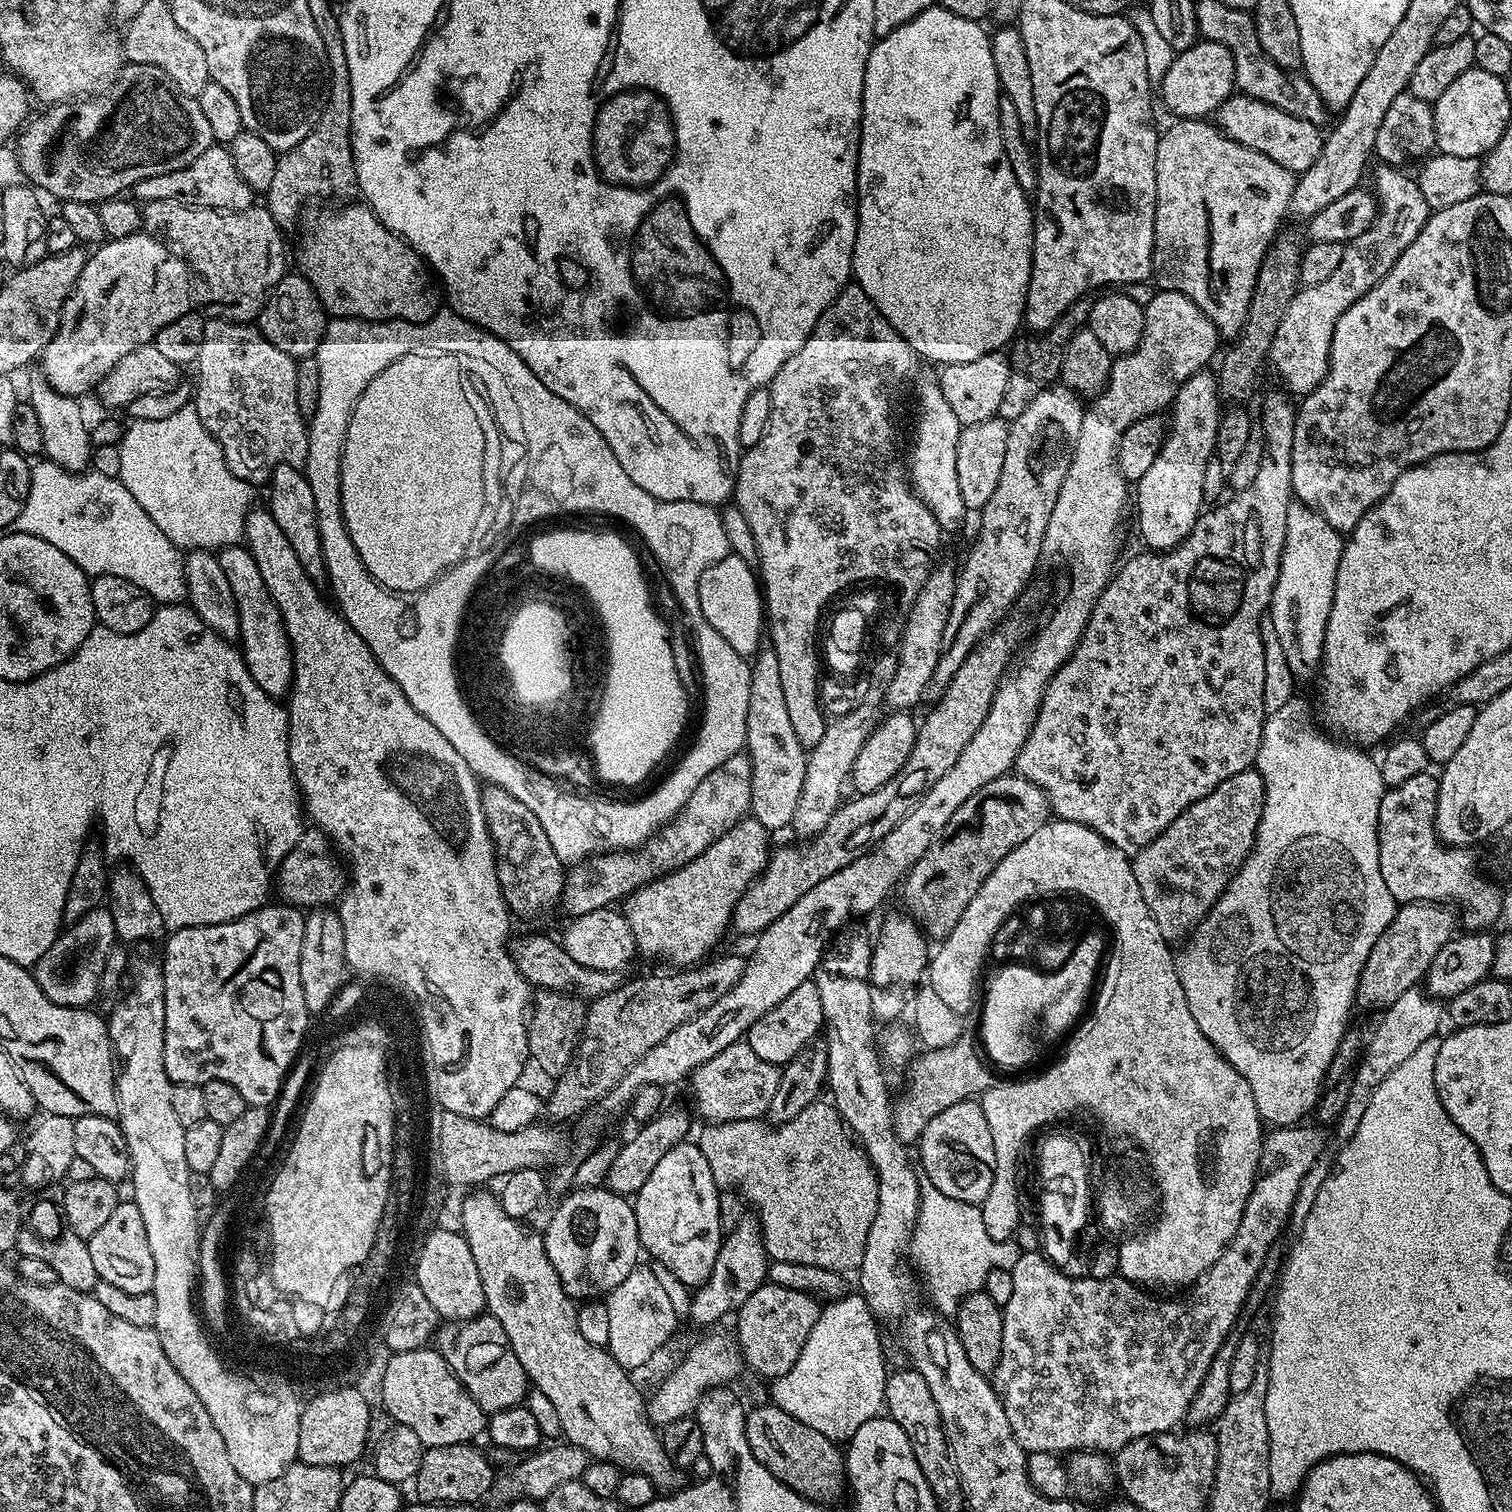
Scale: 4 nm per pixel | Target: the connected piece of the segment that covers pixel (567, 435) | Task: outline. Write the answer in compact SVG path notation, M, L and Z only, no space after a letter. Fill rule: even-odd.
M524 368L522 380L532 387L532 404L526 398L525 385L519 384L516 399L510 402L518 412L519 431L527 440L556 440L556 460L560 460L560 472L564 472L564 476L568 476L568 472L576 476L576 480L572 480L572 484L576 484L572 500L563 500L562 503L568 504L568 508L572 508L572 504L580 504L580 488L584 488L584 508L592 504L592 508L605 508L630 517L632 524L648 536L651 549L660 560L666 561L664 567L672 577L680 600L683 600L684 609L691 618L690 625L696 630L696 636L700 636L699 661L706 681L707 719L704 720L704 732L700 732L700 744L695 744L691 756L684 760L676 776L672 776L672 780L656 792L656 798L650 798L644 804L626 806L605 804L590 796L573 798L566 795L556 808L558 816L542 822L542 830L548 832L550 846L556 848L558 858L565 862L580 862L597 854L639 848L680 813L686 802L690 802L690 794L694 794L698 782L702 782L710 770L718 770L726 758L734 758L734 754L742 751L746 738L746 712L750 710L752 665L700 615L698 578L730 554L726 530L720 521L721 513L711 504L659 500L654 498L654 494L646 494L646 490L631 484L626 470L622 470L618 458L614 458L614 450L610 450L606 438L594 430L592 423L578 409L558 398L554 390L542 386L542 382L536 380L534 370ZM670 552L684 552L682 564L690 570L679 568L675 559L670 558Z

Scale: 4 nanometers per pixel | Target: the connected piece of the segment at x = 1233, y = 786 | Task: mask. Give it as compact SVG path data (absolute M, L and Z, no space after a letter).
M1259 771L1234 774L1234 778L1226 778L1206 798L1178 814L1150 846L1136 853L1132 873L1138 878L1140 896L1146 898L1148 913L1154 918L1156 928L1162 930L1165 941L1187 937L1252 855L1264 809L1265 789Z

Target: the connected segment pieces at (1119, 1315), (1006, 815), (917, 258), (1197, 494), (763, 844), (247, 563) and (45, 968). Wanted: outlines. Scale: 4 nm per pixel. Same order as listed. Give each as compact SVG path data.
M1276 1126L1271 1129L1265 1135L1264 1145L1260 1151L1260 1170L1256 1177L1256 1184L1252 1188L1252 1193L1250 1198L1246 1202L1246 1210L1242 1214L1242 1222L1238 1222L1238 1230L1234 1234L1234 1238L1230 1241L1227 1246L1222 1250L1222 1254L1214 1262L1214 1266L1210 1266L1208 1271L1204 1273L1203 1276L1199 1276L1196 1279L1196 1283L1191 1285L1187 1289L1184 1301L1180 1300L1152 1300L1153 1293L1151 1291L1145 1290L1138 1284L1132 1284L1128 1280L1124 1279L1123 1275L1117 1274L1111 1276L1110 1278L1094 1278L1087 1274L1081 1274L1081 1276L1067 1276L1067 1271L1061 1270L1059 1267L1055 1266L1047 1259L1047 1257L1040 1252L1021 1252L1018 1262L1014 1262L1011 1274L1014 1278L1014 1290L1010 1294L1010 1302L1006 1302L1002 1305L1002 1311L1004 1317L1002 1318L1002 1358L998 1358L998 1366L992 1372L990 1377L992 1381L992 1386L996 1390L996 1395L1000 1397L1002 1406L1006 1410L1006 1418L1010 1418L1010 1430L1014 1430L1014 1438L1018 1438L1018 1442L1024 1447L1025 1453L1029 1452L1055 1452L1057 1454L1071 1454L1077 1450L1082 1452L1103 1452L1105 1454L1115 1454L1115 1452L1122 1446L1126 1446L1126 1442L1130 1442L1134 1438L1142 1438L1143 1436L1153 1436L1159 1432L1171 1432L1173 1430L1179 1429L1181 1425L1185 1423L1188 1407L1194 1402L1194 1396L1198 1394L1199 1387L1202 1386L1203 1380L1206 1378L1207 1370L1210 1369L1210 1364L1214 1361L1214 1356L1218 1354L1219 1347L1222 1346L1223 1342L1229 1335L1234 1332L1236 1327L1236 1319L1240 1316L1240 1311L1245 1311L1246 1305L1248 1303L1248 1295L1250 1290L1254 1286L1254 1282L1258 1278L1258 1270L1262 1270L1262 1262L1266 1262L1266 1254L1270 1250L1270 1246L1274 1246L1280 1239L1280 1235L1283 1237L1285 1235L1288 1220L1292 1217L1292 1207L1294 1206L1294 1200L1298 1194L1298 1186L1302 1186L1302 1178L1306 1174L1306 1170L1310 1170L1310 1166L1314 1166L1314 1158L1318 1158L1318 1154L1322 1154L1322 1150L1330 1143L1330 1132L1327 1127L1324 1126L1311 1126L1312 1128L1304 1128L1305 1126Z
M1009 774L986 782L982 790L970 794L954 818L946 822L943 832L902 881L904 904L911 916L933 941L939 942L954 930L958 918L970 906L970 898L978 894L982 882L1030 834L1038 831L1050 819L1048 799L1044 791L1026 778Z
M933 6L910 22L898 26L898 30L879 37L873 43L872 53L866 62L860 115L860 153L856 163L856 237L852 251L852 274L855 283L866 290L886 322L898 330L917 357L921 361L929 360L935 366L971 362L974 358L982 358L982 354L1001 351L1005 347L1003 344L1007 345L1021 331L1019 328L1022 328L1026 316L1024 303L1028 297L1032 247L1036 241L1036 232L1032 228L1034 208L1029 193L1018 186L1018 178L1014 178L1010 158L1006 158L1006 150L1002 146L1002 130L998 130L998 102L1002 93L998 70L994 70L992 41L989 33L984 33L984 26L981 21L958 18L958 14L950 10Z
M1211 371L1195 372L1178 390L1175 400L1170 405L1170 427L1164 438L1164 445L1154 458L1154 463L1142 478L1134 484L1134 508L1136 504L1136 524L1140 527L1140 536L1144 539L1143 547L1154 552L1168 552L1176 548L1194 530L1196 519L1205 507L1204 483L1206 482L1206 462L1214 458L1218 422L1222 415L1220 386Z
M745 818L739 820L730 830L726 830L726 834L722 834L722 838L718 838L712 843L712 845L706 850L702 850L702 854L698 854L698 858L694 858L691 862L684 865L682 868L676 868L673 872L668 873L667 876L659 876L656 880L651 880L649 884L644 884L641 888L637 888L631 896L627 897L623 901L622 911L624 916L630 922L630 930L634 934L636 939L636 951L642 957L653 956L656 960L669 960L672 966L692 966L697 962L703 961L705 957L709 955L708 951L719 942L724 936L724 931L729 931L732 923L732 915L734 910L738 906L738 902L742 898L744 891L756 881L757 876L767 866L768 858L770 855L770 847L768 848L768 839L770 839L770 833L767 828L762 827L757 820L751 818Z
M232 545L221 549L217 556L219 566L225 571L226 580L234 593L239 610L240 653L251 677L267 696L275 700L287 697L293 680L292 648L289 646L281 612L270 597L258 564L245 545Z
M107 906L90 910L90 914L83 916L77 924L67 925L34 966L34 975L38 986L42 986L42 994L58 1006L89 1007L93 1003L91 1000L97 999L106 954L110 954L115 943L116 927Z

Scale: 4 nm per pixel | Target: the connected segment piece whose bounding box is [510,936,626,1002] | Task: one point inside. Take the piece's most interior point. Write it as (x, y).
(539, 958)

